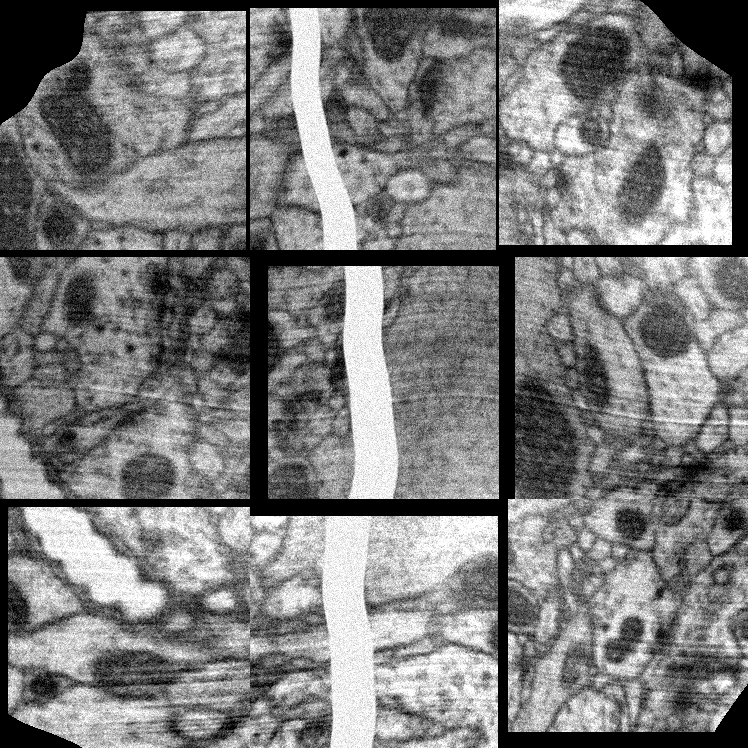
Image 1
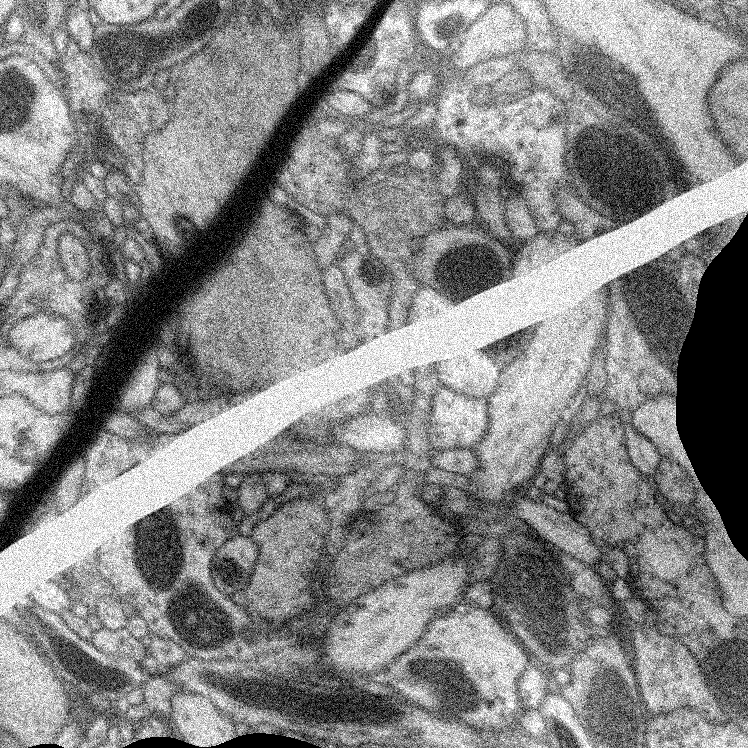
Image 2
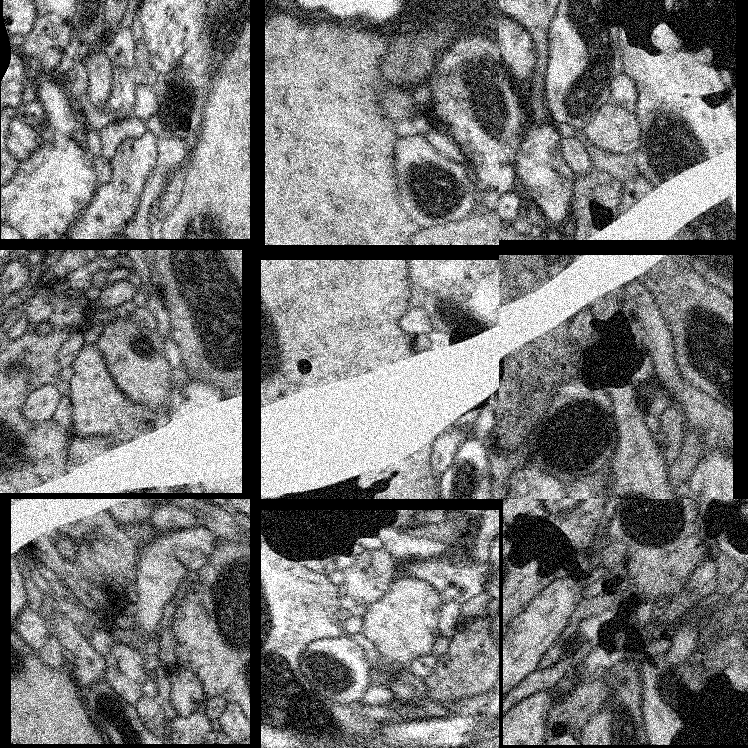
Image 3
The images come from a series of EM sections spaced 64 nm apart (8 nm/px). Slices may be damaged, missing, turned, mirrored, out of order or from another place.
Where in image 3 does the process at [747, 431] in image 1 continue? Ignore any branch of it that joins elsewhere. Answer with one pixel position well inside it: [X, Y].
[40, 405]

